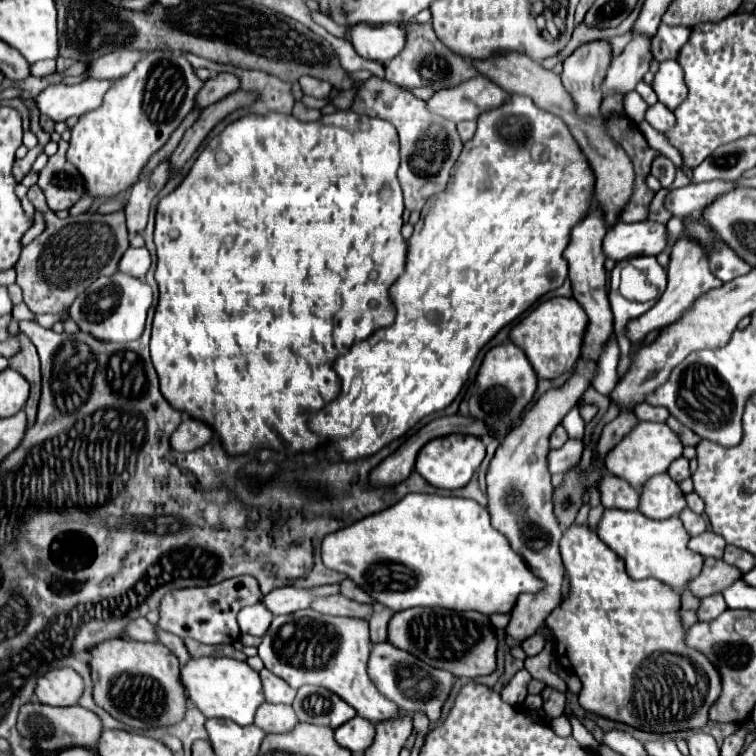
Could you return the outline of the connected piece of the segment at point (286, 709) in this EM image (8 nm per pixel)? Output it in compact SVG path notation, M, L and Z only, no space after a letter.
M262 703L256 711L254 723L266 733L286 733L286 731L294 729L298 719L296 719L296 713L290 705Z

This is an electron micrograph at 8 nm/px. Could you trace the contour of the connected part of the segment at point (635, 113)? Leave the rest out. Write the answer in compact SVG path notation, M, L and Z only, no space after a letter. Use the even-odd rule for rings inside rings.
M632 91L632 93L626 95L624 107L626 107L628 119L632 119L632 121L636 121L636 123L642 123L642 121L644 121L644 111L648 109L648 105L646 105L646 101L644 101L636 91Z

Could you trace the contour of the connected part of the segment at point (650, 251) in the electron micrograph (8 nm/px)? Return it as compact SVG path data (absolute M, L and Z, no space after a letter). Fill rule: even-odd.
M654 221L616 223L604 237L604 253L614 261L638 255L658 255L668 245L666 225Z

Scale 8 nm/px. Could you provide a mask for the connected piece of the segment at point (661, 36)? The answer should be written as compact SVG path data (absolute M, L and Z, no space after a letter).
M662 23L658 27L658 33L652 39L654 59L658 63L662 63L664 59L676 59L676 55L680 53L680 47L684 47L688 37L690 37L688 27L668 27Z

